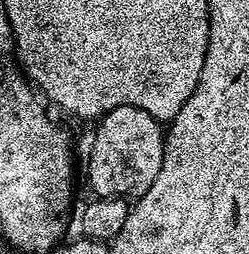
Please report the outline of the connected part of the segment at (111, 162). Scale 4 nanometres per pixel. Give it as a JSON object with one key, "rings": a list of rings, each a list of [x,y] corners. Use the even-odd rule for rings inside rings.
{"rings":[[[119,105],[102,115],[96,124],[97,132],[93,135],[93,148],[89,151],[89,187],[94,196],[102,199],[136,200],[151,185],[155,185],[155,177],[159,177],[159,169],[163,169],[163,149],[165,137],[162,124],[151,113],[143,109],[135,109],[131,105]]]}

